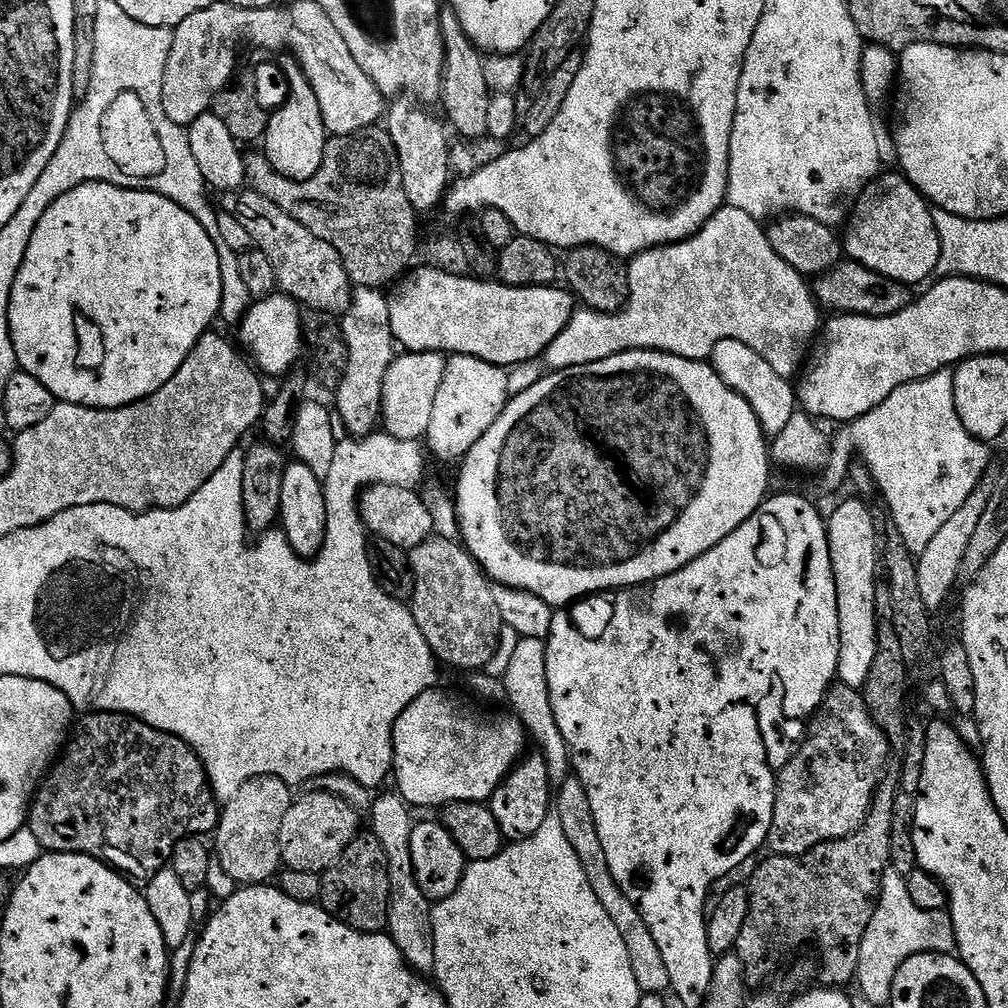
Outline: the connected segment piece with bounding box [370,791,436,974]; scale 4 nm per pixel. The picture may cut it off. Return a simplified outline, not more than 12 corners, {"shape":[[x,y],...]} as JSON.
{"shape":[[395,791],[372,801],[371,835],[390,870],[387,935],[435,973],[433,901],[410,862],[413,809]]}

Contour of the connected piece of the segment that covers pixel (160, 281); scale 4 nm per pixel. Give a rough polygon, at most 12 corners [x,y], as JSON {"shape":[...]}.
{"shape":[[90,180],[34,226],[17,365],[56,401],[162,390],[220,315],[216,243]]}

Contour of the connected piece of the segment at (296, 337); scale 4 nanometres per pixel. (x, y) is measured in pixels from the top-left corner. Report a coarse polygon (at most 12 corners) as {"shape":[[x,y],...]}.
{"shape":[[277,294],[255,301],[241,341],[265,377],[284,378],[304,348],[301,309]]}

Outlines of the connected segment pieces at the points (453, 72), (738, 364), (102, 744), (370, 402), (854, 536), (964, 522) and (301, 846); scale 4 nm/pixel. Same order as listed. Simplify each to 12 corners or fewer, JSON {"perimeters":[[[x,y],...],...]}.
{"perimeters":[[[441,11],[443,115],[480,141],[493,97],[485,57]],[[746,342],[714,346],[712,369],[750,402],[764,435],[798,411],[793,381]],[[75,721],[26,824],[144,882],[221,805],[182,738]],[[357,287],[334,412],[349,437],[381,427],[382,386],[398,355],[387,295]],[[872,508],[826,521],[838,590],[839,683],[863,689],[876,653]],[[981,480],[916,560],[929,612],[951,598],[996,481]],[[331,791],[297,795],[283,867],[327,872],[361,831]]]}

